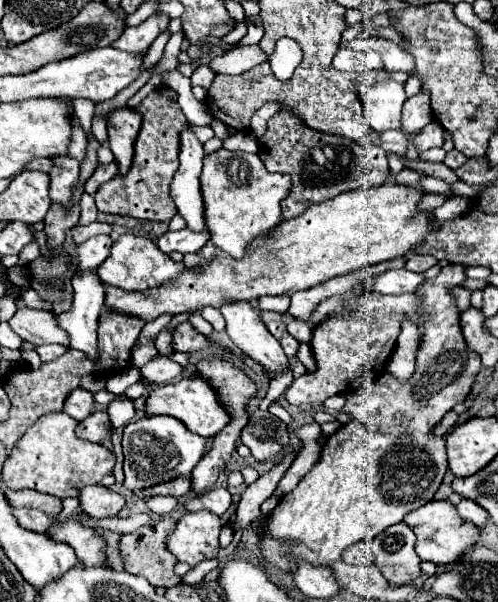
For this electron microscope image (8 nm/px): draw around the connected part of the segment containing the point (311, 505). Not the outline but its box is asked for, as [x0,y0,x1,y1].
[259,265,481,573]

